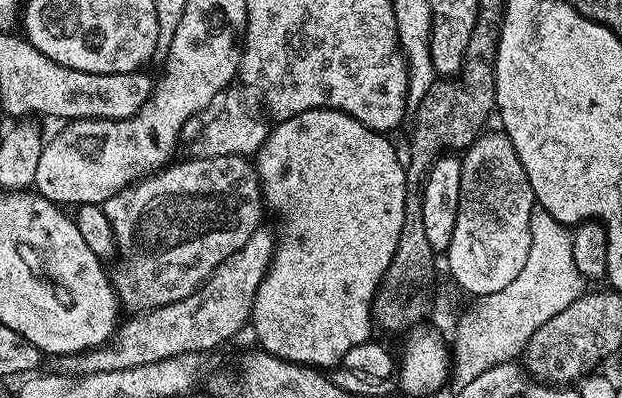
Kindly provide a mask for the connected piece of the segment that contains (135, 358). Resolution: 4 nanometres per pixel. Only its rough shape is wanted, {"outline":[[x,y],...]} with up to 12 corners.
{"outline":[[262,226],[187,298],[130,315],[86,376],[212,353],[250,323],[273,261]]}

